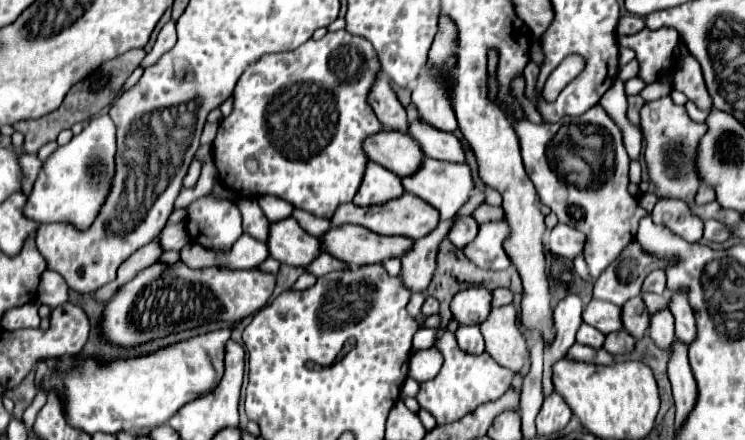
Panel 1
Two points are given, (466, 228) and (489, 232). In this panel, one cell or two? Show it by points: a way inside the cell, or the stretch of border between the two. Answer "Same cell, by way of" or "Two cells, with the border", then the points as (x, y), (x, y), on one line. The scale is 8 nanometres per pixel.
Two cells, with the border (461, 249), (469, 244), (477, 235), (478, 223)

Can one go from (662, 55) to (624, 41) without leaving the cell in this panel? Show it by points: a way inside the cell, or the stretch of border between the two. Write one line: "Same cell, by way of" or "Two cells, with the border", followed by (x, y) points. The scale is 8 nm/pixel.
Same cell, by way of (653, 59), (642, 40)

